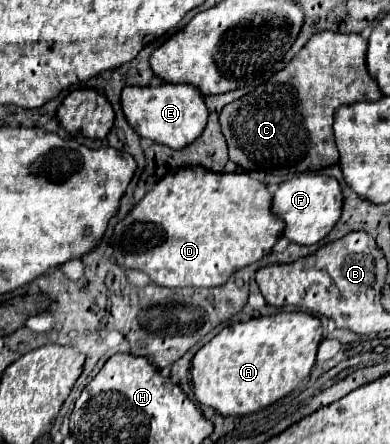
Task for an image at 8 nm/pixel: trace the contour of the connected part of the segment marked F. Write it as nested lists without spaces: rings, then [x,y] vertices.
[[[302,174],[292,180],[286,180],[278,186],[272,198],[272,212],[286,222],[284,236],[290,242],[304,246],[312,246],[324,240],[332,232],[332,228],[340,222],[342,208],[344,208],[344,194],[340,182],[324,174]]]

